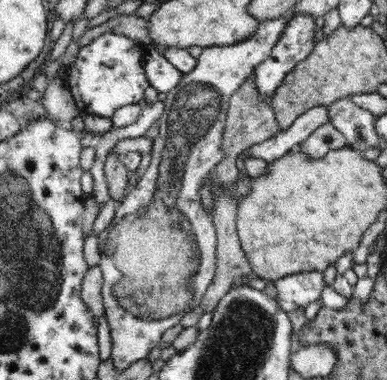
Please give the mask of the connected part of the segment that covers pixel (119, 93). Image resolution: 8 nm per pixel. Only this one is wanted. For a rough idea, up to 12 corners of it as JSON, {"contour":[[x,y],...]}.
{"contour":[[105,33],[67,67],[81,117],[111,119],[151,87],[143,47]]}

